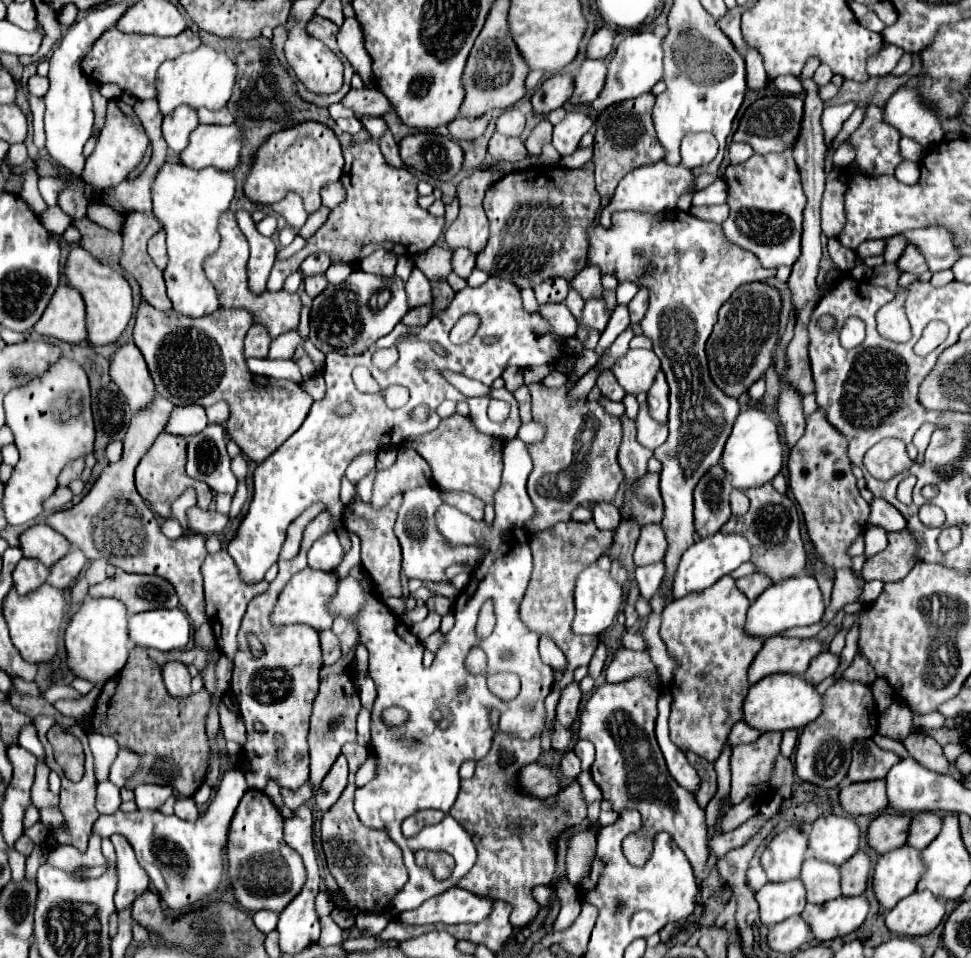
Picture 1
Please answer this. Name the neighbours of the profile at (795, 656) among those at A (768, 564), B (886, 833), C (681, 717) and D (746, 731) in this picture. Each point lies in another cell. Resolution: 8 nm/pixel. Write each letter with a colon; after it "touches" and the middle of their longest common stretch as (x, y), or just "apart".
A: apart
B: apart
C: touches (752, 661)
D: apart

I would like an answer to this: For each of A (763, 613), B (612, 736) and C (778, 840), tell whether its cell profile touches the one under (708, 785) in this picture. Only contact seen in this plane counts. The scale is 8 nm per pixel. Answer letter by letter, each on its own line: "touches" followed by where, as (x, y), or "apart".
A: apart
B: touches (698, 804)
C: apart

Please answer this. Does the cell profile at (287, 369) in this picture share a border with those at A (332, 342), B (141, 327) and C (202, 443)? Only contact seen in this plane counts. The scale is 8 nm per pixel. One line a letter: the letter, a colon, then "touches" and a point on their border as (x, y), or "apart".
A: apart
B: touches (267, 376)
C: apart

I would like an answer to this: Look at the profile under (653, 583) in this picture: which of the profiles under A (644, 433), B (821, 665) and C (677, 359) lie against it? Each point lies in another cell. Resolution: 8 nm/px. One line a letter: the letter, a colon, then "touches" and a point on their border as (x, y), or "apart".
A: apart
B: apart
C: touches (664, 568)

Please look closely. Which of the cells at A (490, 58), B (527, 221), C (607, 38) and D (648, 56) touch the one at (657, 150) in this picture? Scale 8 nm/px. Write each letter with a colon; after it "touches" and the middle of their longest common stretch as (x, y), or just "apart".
A: apart
B: touches (595, 183)
C: apart
D: touches (621, 101)

